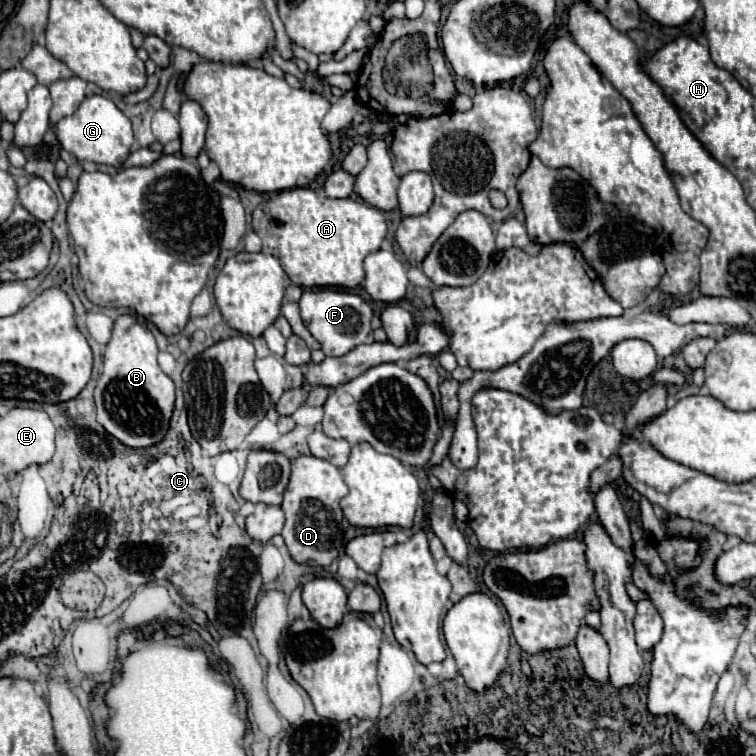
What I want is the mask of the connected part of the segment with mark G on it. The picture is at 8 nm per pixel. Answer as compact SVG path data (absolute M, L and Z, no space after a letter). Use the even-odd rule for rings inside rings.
M103 95L85 97L85 101L79 105L79 109L73 115L63 117L55 125L55 133L57 133L61 147L67 153L75 155L79 161L105 163L113 167L121 165L127 159L131 143L133 143L131 121L117 109L117 105L111 99Z

